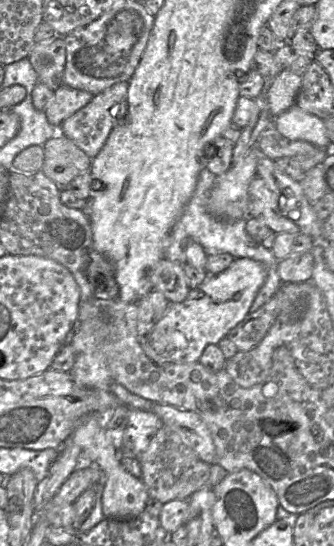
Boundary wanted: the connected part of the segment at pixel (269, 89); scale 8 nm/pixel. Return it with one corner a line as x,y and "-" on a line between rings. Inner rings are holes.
290,69
283,70
273,80
265,80
264,91
272,117
276,118
296,103
302,76

